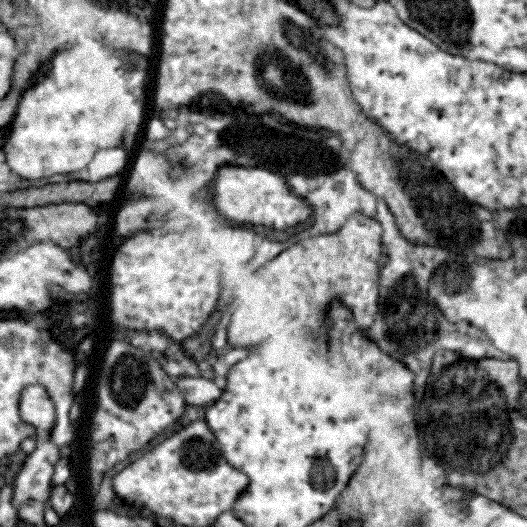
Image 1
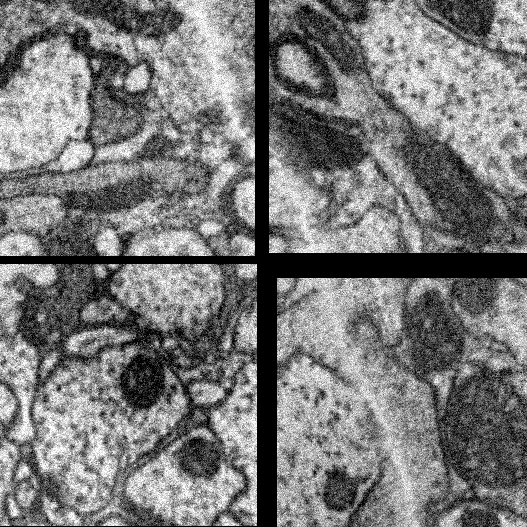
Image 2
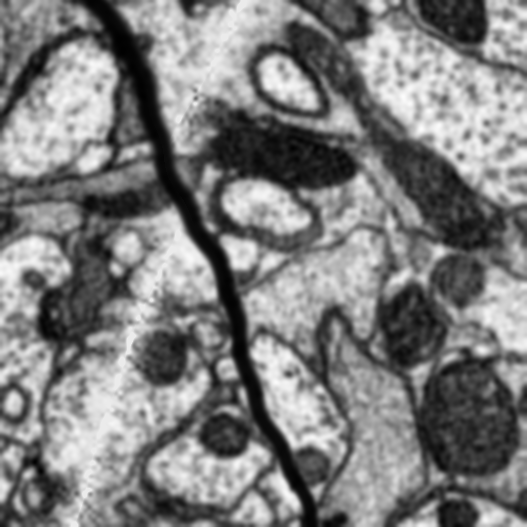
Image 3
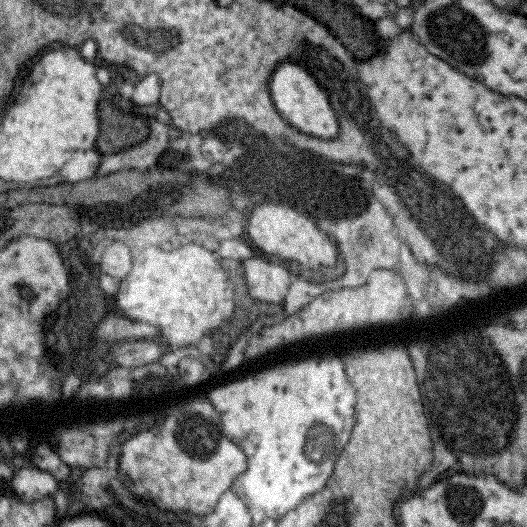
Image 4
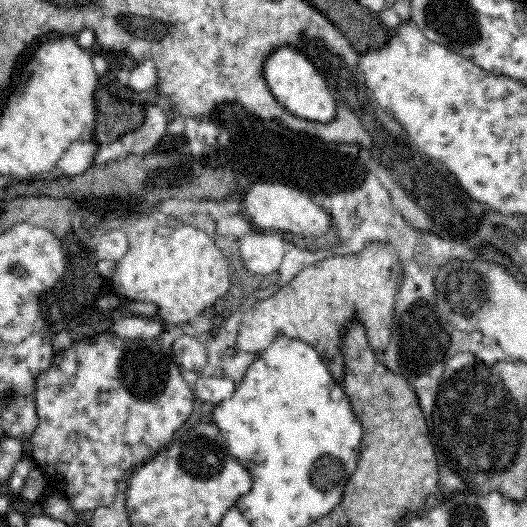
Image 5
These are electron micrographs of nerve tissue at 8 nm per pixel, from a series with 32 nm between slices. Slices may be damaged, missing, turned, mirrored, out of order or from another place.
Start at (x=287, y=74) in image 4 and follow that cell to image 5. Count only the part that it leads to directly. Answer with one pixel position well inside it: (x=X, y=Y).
(x=295, y=82)

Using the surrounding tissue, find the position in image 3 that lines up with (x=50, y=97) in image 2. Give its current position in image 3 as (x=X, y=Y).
(x=72, y=98)

